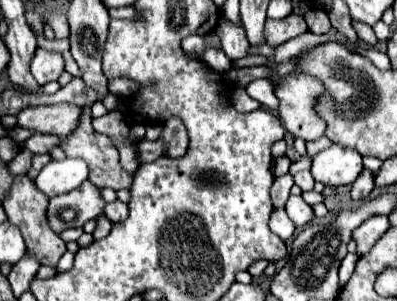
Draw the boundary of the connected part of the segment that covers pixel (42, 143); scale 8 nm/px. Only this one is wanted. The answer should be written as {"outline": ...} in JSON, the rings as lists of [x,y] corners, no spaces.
{"outline":[[[32,134],[32,138],[28,138],[22,148],[30,150],[32,154],[48,154],[50,148],[58,146],[62,142],[62,138],[58,136],[44,136],[44,134]]]}

